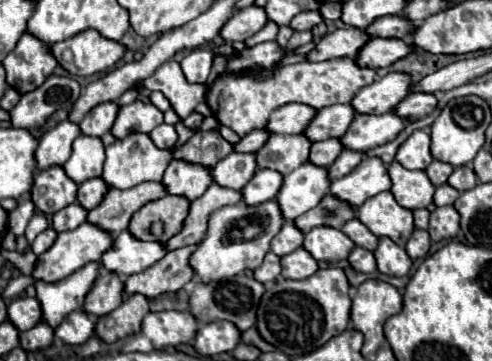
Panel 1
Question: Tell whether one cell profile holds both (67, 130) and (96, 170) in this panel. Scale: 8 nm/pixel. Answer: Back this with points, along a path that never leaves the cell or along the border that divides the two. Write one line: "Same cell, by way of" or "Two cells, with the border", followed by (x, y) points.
Two cells, with the border (63, 166), (68, 161), (68, 158), (70, 158), (71, 156), (72, 144), (74, 143), (74, 140), (76, 140), (78, 136), (82, 135)

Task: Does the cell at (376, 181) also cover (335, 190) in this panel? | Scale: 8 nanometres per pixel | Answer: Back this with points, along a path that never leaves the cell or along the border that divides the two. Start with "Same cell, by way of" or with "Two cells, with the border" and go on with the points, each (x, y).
Same cell, by way of (356, 183)

